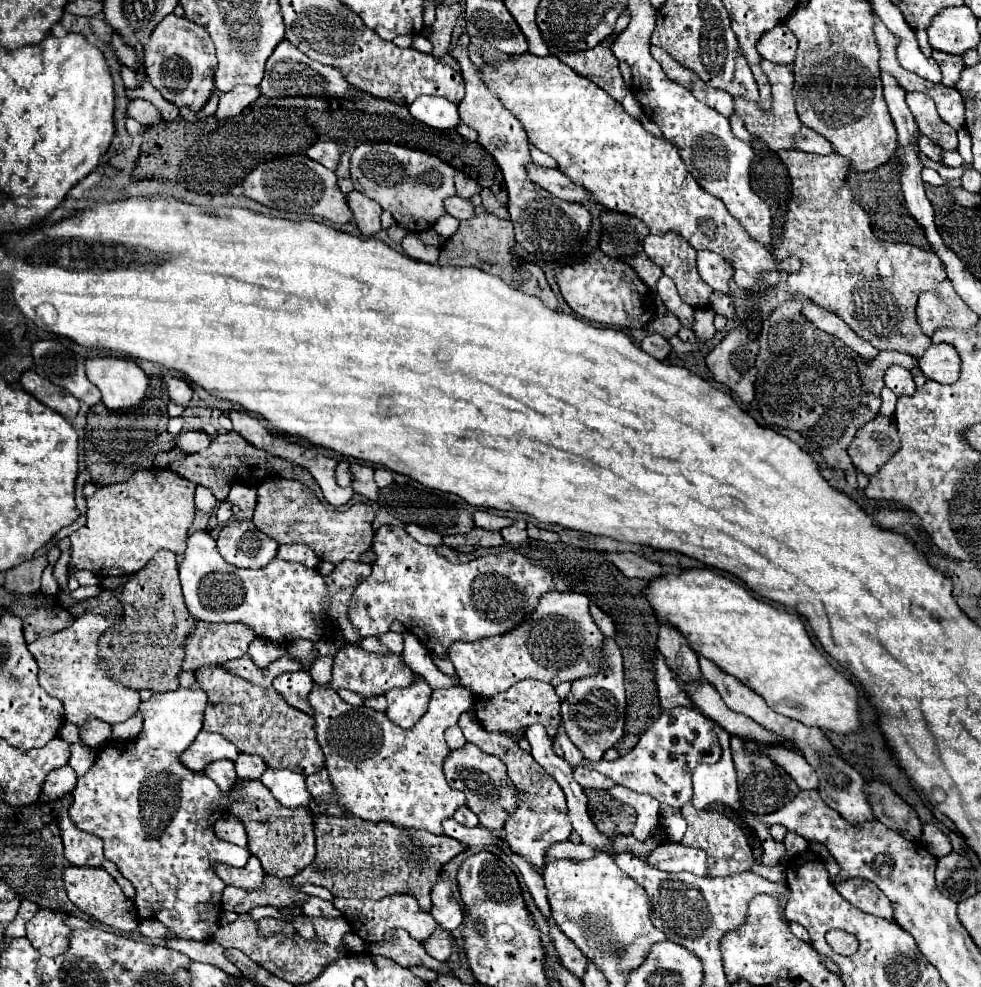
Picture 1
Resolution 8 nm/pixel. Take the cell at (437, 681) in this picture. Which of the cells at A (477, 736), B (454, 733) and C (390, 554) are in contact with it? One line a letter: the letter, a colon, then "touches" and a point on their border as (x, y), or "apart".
A: apart
B: apart
C: touches (420, 641)

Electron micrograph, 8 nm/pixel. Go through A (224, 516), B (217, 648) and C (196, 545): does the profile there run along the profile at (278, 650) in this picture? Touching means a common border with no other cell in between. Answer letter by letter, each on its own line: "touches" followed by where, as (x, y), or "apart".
A: apart
B: touches (250, 645)
C: touches (271, 640)

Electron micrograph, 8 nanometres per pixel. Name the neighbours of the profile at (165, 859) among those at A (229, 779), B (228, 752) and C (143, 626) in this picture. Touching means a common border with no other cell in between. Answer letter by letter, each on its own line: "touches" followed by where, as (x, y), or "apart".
A: touches (215, 782)
B: touches (185, 749)
C: touches (166, 691)

